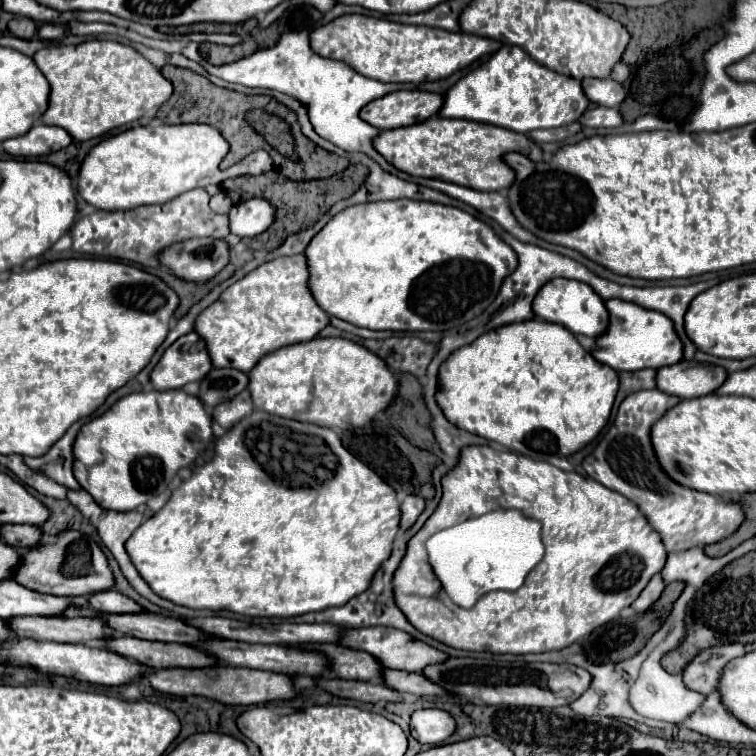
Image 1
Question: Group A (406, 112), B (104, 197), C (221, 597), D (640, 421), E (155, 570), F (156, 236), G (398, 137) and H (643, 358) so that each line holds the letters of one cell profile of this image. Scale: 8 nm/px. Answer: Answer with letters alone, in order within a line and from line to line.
A
B
C E
D
F
G
H

